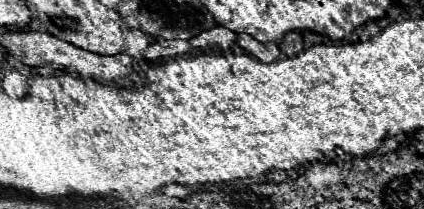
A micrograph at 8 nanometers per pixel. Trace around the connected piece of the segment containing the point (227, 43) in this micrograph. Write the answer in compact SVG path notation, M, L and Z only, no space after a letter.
M215 25L213 29L203 31L195 39L191 39L191 47L195 47L195 49L205 49L207 47L213 53L229 51L235 45L237 45L237 35L231 29L221 27L221 25Z

